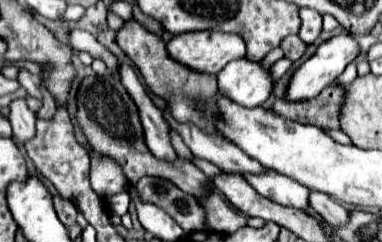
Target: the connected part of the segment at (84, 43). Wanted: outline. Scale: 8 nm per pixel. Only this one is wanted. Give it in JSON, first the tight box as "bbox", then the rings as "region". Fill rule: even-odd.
{"bbox":[70,30,118,72],"region":[[[74,30],[74,32],[70,32],[70,42],[72,42],[74,50],[86,50],[86,52],[90,52],[94,58],[102,58],[102,60],[108,64],[108,68],[110,68],[112,72],[116,72],[116,68],[118,68],[116,56],[112,56],[102,44],[98,44],[92,34],[88,34],[88,32],[84,32],[84,30]]]}

